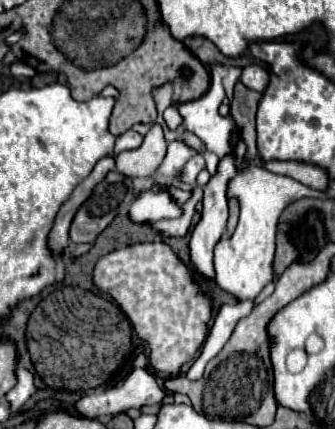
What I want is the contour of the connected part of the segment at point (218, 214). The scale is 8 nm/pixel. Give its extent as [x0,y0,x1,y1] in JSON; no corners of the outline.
[190,156,236,280]

